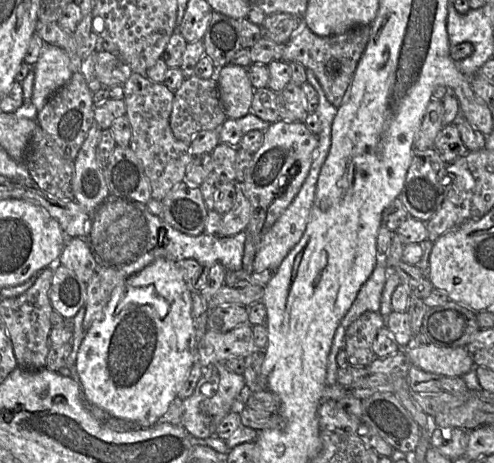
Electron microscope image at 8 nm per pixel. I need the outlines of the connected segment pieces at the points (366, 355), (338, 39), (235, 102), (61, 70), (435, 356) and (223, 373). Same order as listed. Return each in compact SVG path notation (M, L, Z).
M367 311L348 327L345 335L345 351L349 364L367 367L375 358L373 345L379 330L386 325L380 312Z
M305 24L285 43L282 60L298 62L311 69L321 84L328 101L340 107L354 77L371 34L371 25L355 26L341 34L321 37L314 34Z
M234 64L223 66L218 72L217 84L227 118L240 119L251 111L255 89L246 67Z
M44 44L35 64L35 80L32 104L41 110L50 97L65 86L72 78L68 54L62 48Z
M410 341L409 345L404 348L404 351L411 365L440 376L462 377L475 367L473 355L465 347L446 348L436 346L430 342L421 346L411 346Z
M223 362L212 364L204 369L192 395L182 401L181 425L193 437L205 439L213 436L221 420L231 411L235 398L245 386L241 374L229 371Z

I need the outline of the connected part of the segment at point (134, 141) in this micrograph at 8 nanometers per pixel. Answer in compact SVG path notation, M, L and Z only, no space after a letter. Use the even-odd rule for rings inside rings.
M132 73L123 87L126 116L132 129L129 147L141 161L150 183L152 198L162 200L171 189L184 181L194 157L189 149L190 144L177 140L170 127L174 92L163 83L154 82L138 73Z

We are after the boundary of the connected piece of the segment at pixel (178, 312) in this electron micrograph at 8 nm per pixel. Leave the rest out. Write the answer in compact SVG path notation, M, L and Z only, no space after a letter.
M160 258L141 271L126 278L123 283L113 290L101 313L101 317L91 324L80 344L76 358L76 369L81 381L85 401L103 409L114 417L127 420L141 427L150 427L157 423L167 412L170 404L177 398L179 390L196 362L197 340L194 321L195 319L192 315L192 290L183 279L178 262Z

